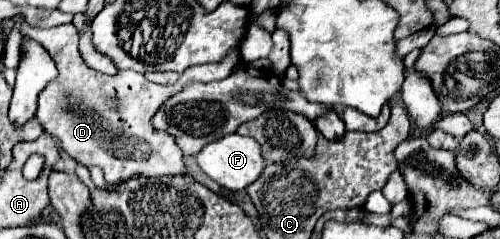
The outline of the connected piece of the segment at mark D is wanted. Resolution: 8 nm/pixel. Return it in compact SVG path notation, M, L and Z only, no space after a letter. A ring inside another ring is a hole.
M24 24L22 36L40 42L48 50L60 72L58 78L50 82L38 96L38 110L36 110L38 122L48 134L52 134L58 140L60 148L76 162L88 168L90 166L102 168L106 184L110 188L138 176L160 178L160 176L186 174L182 150L178 148L178 144L170 134L166 134L164 130L154 130L152 116L162 108L162 104L172 94L182 90L186 84L224 80L234 68L234 62L230 62L230 58L226 58L226 62L222 64L218 62L218 64L190 66L178 78L176 84L160 86L148 82L144 74L130 70L120 70L114 76L106 76L102 72L90 70L78 52L78 32L72 24L54 26L48 30L40 30ZM66 90L78 90L78 94L82 94L82 102L74 102L74 98L70 98ZM110 96L122 100L122 106L118 110L110 110L106 102L102 102L102 98L110 98Z

